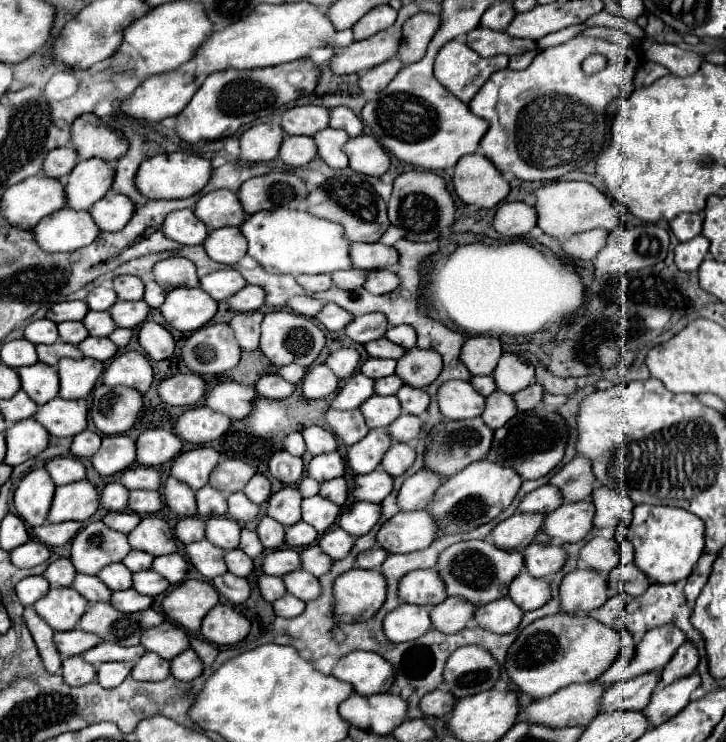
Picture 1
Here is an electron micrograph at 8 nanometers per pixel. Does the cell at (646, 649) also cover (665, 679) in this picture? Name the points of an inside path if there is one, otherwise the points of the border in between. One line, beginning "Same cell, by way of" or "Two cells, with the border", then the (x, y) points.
Two cells, with the border (659, 671), (663, 670), (666, 663), (672, 659), (674, 653), (678, 650), (678, 647), (687, 640)

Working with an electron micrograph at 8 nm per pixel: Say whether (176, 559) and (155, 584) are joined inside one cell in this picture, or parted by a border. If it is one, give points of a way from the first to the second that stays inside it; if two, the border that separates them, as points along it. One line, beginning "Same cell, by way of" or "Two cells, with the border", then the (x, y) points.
Two cells, with the border (151, 568), (153, 570), (156, 570), (156, 573), (159, 573), (162, 577), (164, 577), (164, 579), (166, 579), (168, 583), (171, 583), (172, 587)

